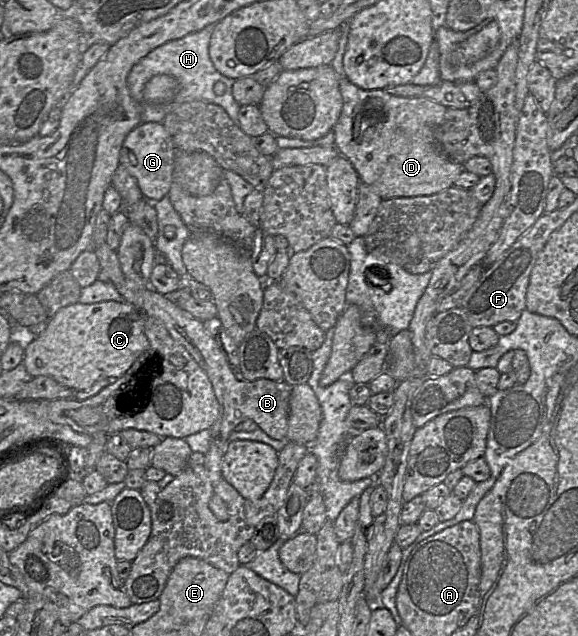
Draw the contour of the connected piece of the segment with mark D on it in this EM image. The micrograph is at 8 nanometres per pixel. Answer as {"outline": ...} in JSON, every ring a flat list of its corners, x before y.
{"outline":[[341,79,343,95,342,114,334,128,335,147,341,155,357,167,361,184,367,184,383,200,397,197,431,196,454,185,465,170,464,165,453,162,437,147,435,129,444,121,447,107,428,98,401,97,385,89,364,89,351,79]]}

